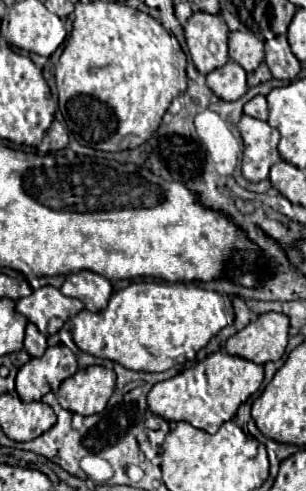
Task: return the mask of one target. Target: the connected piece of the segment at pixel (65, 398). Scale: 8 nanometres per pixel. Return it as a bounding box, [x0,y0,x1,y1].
[57,365,115,415]

